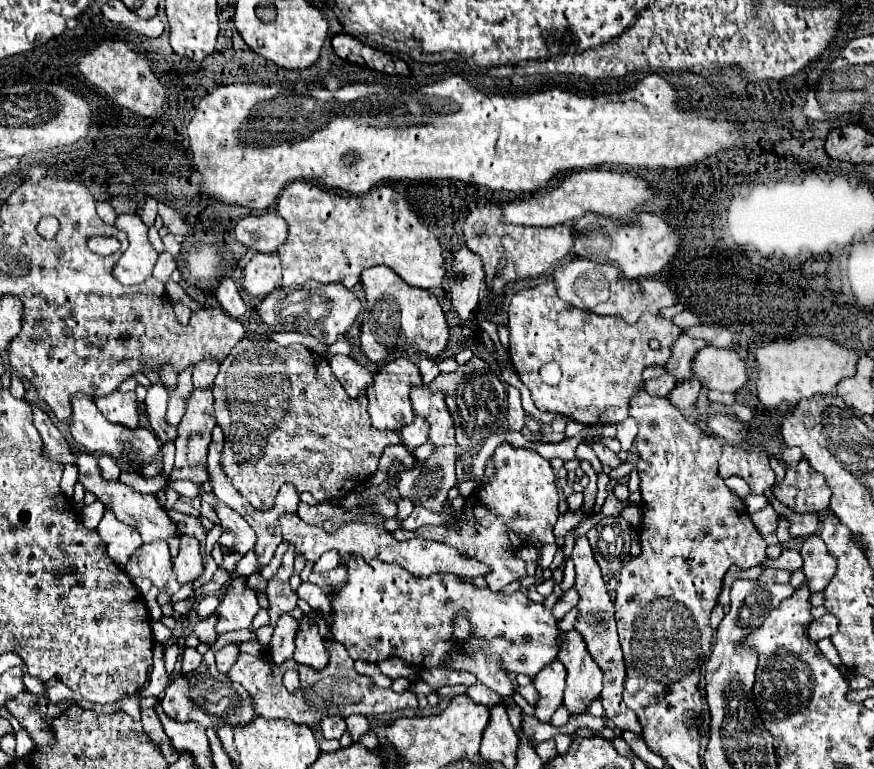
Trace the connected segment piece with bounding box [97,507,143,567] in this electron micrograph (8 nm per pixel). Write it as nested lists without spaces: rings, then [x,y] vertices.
[[[105,507],[103,519],[101,519],[99,527],[97,527],[97,533],[109,543],[109,555],[121,567],[125,567],[125,563],[129,561],[129,557],[133,555],[133,551],[143,545],[139,531],[133,529],[133,527],[127,527],[125,523],[121,523],[113,515],[113,511],[107,509],[107,507]]]

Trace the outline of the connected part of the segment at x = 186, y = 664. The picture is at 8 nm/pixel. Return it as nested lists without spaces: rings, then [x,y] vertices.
[[[185,649],[183,651],[183,667],[181,667],[181,671],[191,673],[201,665],[201,661],[203,661],[203,655],[199,655],[197,649]]]

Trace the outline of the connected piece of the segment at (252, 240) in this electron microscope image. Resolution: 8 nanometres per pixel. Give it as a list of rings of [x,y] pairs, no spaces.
[[[275,215],[243,217],[235,225],[235,235],[245,247],[257,253],[275,253],[287,239],[287,227],[285,221]]]

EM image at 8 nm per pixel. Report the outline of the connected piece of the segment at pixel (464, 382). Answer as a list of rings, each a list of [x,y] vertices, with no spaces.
[[[473,355],[471,361],[461,365],[455,373],[441,373],[429,387],[431,391],[441,391],[445,395],[445,403],[457,431],[457,445],[463,451],[469,453],[477,447],[483,447],[487,437],[505,431],[505,413],[507,413],[505,385],[481,357]]]

